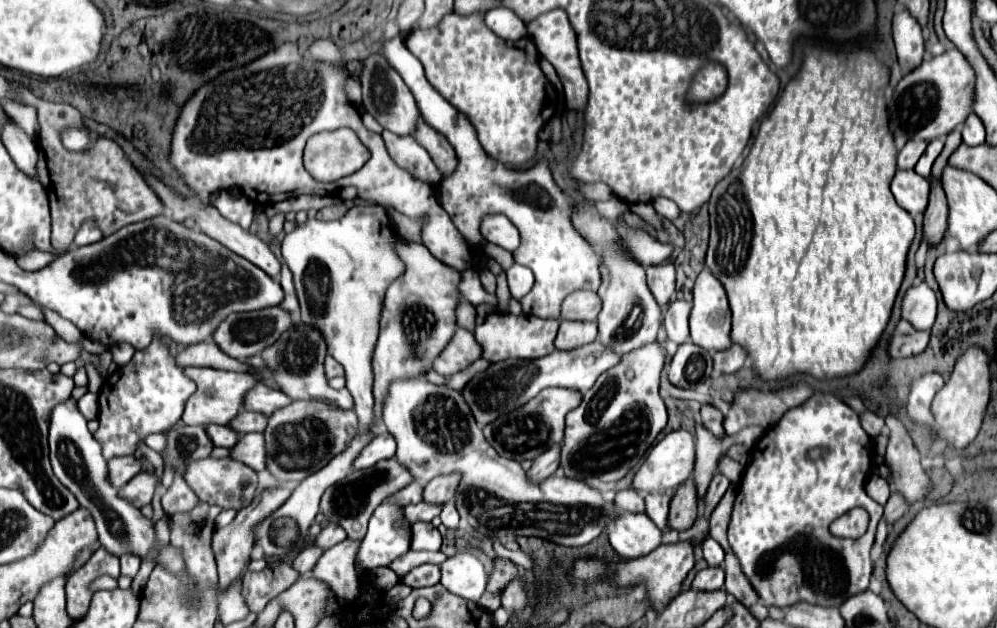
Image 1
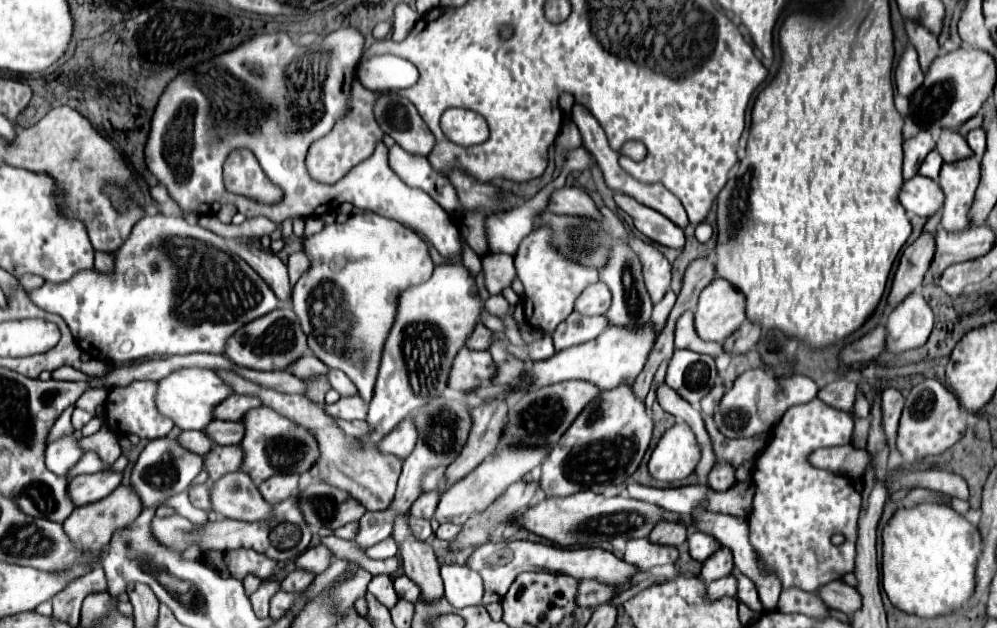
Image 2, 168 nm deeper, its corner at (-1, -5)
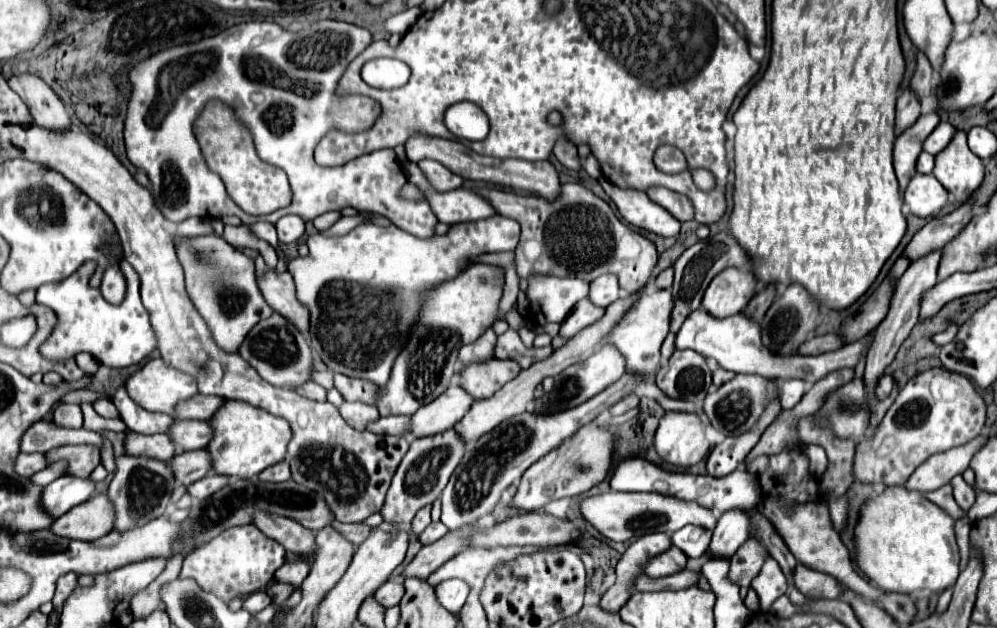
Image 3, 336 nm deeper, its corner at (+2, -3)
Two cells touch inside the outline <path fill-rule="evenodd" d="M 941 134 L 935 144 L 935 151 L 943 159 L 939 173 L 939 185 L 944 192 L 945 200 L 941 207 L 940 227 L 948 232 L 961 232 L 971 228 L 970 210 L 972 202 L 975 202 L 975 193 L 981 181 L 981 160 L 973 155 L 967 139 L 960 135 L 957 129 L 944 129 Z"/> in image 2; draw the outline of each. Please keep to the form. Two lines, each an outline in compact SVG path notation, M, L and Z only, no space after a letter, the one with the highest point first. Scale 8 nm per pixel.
M944 129L941 134L936 141L935 151L940 154L943 162L953 163L953 161L965 160L973 155L967 139L960 135L957 129Z
M976 155L953 163L943 162L939 173L939 185L945 195L941 228L948 232L971 228L970 210L980 181L981 160Z

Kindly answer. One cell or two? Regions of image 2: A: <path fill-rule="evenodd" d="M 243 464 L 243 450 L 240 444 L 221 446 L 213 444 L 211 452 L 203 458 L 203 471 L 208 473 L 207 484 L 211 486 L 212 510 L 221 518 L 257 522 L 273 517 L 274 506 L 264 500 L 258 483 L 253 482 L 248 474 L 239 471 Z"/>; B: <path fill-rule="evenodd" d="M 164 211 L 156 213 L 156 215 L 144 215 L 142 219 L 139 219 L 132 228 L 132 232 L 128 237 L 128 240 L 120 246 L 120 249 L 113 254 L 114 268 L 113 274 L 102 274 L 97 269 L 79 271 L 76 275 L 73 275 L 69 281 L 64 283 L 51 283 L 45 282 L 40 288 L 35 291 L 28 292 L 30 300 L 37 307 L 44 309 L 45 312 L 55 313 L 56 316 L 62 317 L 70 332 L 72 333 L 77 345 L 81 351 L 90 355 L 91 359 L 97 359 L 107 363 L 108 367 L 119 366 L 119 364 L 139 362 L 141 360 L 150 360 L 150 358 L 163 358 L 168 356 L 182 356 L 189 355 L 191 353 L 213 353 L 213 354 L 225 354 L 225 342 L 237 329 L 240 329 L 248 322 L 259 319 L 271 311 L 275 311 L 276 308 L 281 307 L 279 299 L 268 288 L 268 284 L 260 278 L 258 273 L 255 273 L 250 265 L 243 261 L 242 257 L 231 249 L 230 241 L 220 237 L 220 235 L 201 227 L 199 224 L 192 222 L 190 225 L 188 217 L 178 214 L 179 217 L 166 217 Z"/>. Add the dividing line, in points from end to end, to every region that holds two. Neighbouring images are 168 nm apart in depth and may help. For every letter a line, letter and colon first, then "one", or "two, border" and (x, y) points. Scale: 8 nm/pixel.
A: two, border (238, 470), (225, 473), (209, 484)
B: one

